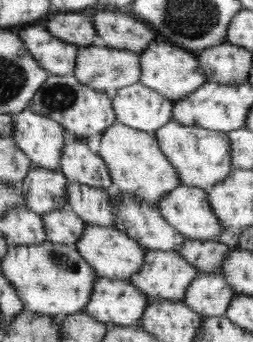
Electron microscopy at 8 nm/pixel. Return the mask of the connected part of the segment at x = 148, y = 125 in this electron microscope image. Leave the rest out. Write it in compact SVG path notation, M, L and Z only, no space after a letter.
M140 82L120 88L112 98L117 123L148 133L172 120L173 103Z

